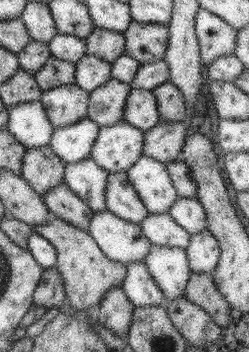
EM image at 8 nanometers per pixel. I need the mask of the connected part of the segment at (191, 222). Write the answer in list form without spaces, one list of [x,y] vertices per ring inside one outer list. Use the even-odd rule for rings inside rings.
[[[178,196],[168,213],[177,224],[195,235],[207,228],[206,211],[196,197],[185,198]]]

